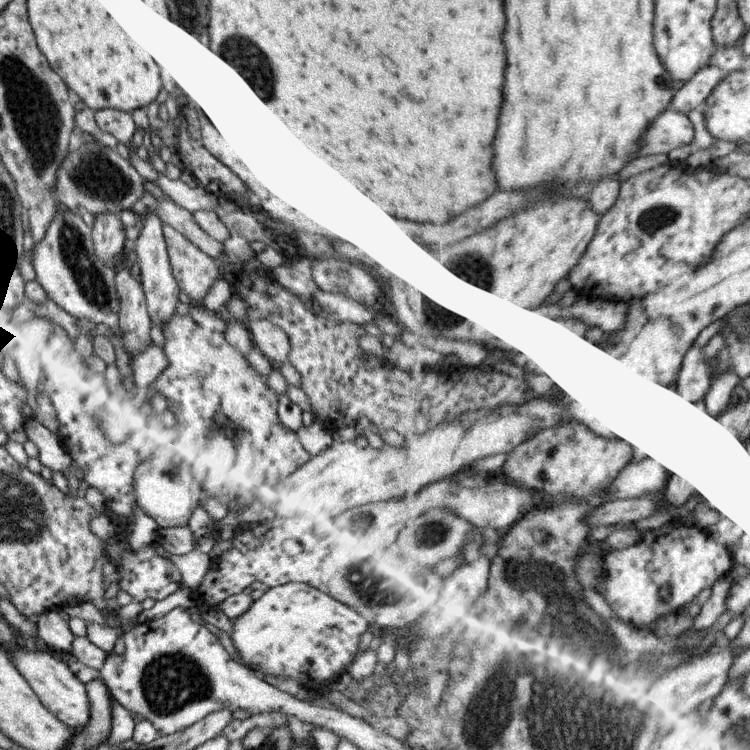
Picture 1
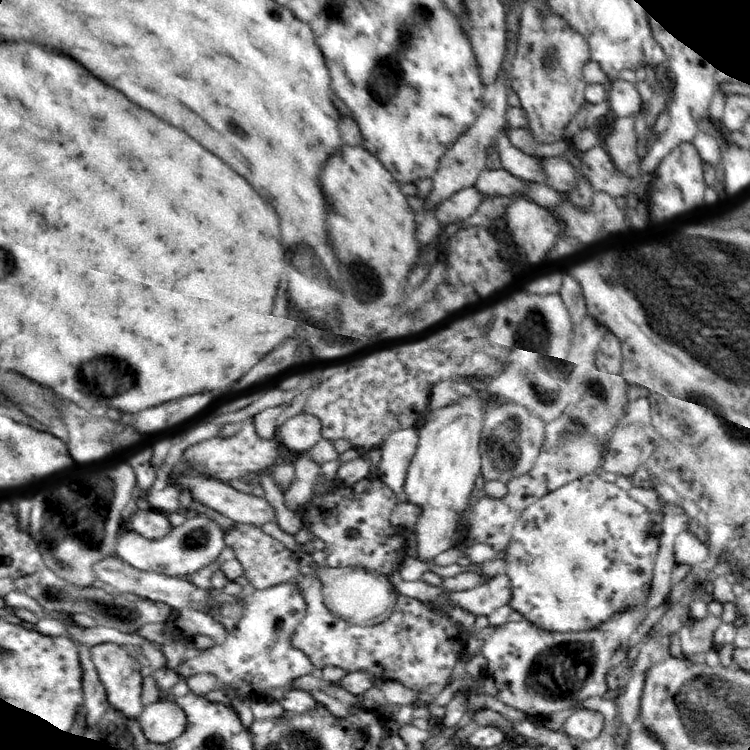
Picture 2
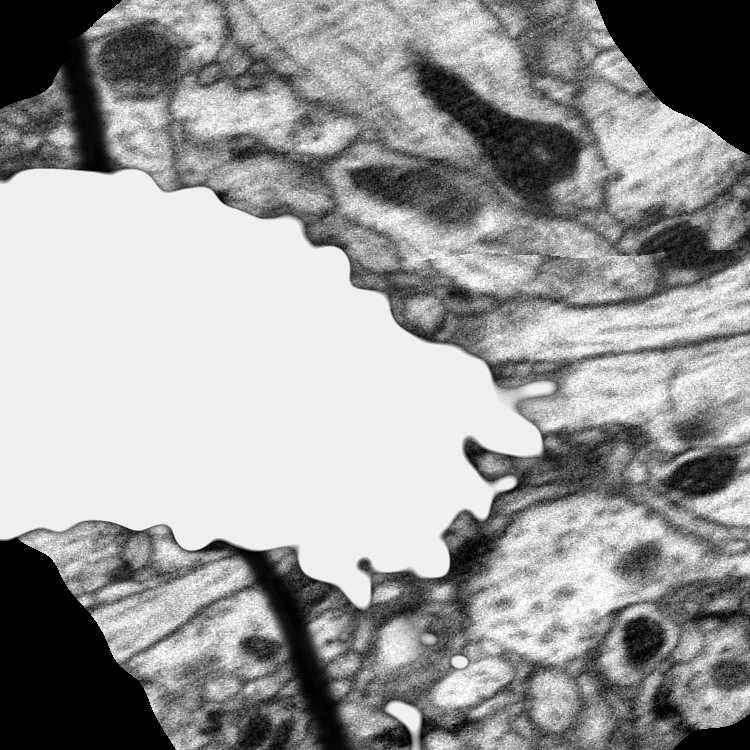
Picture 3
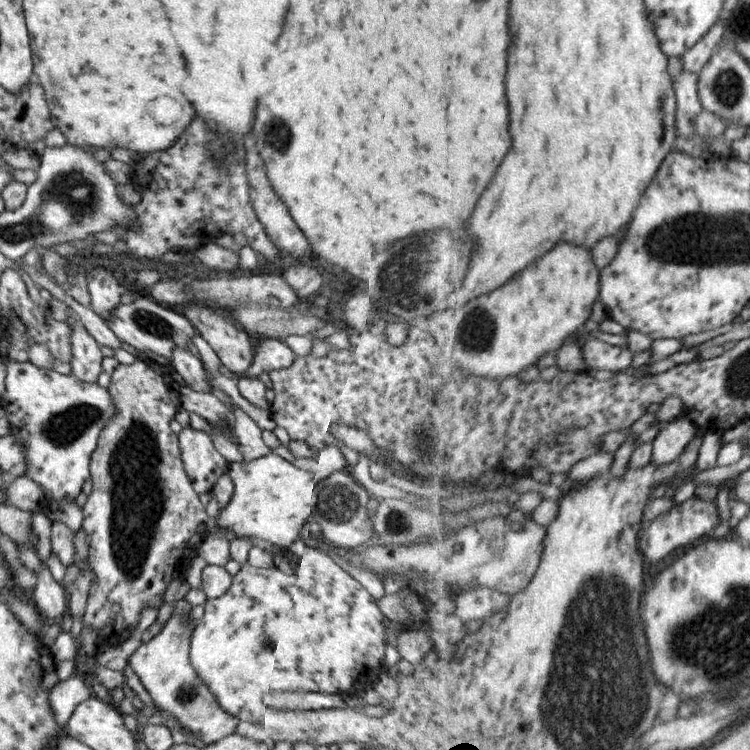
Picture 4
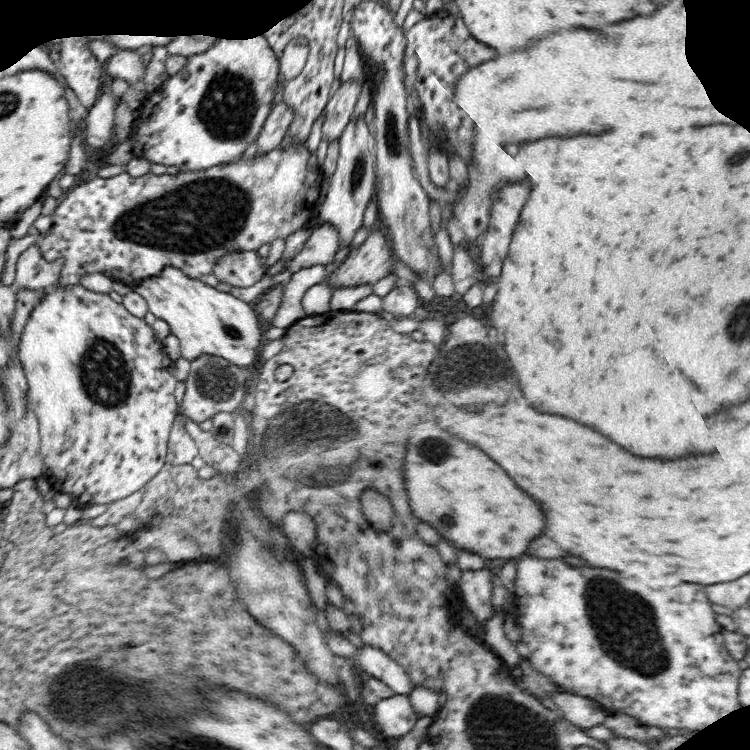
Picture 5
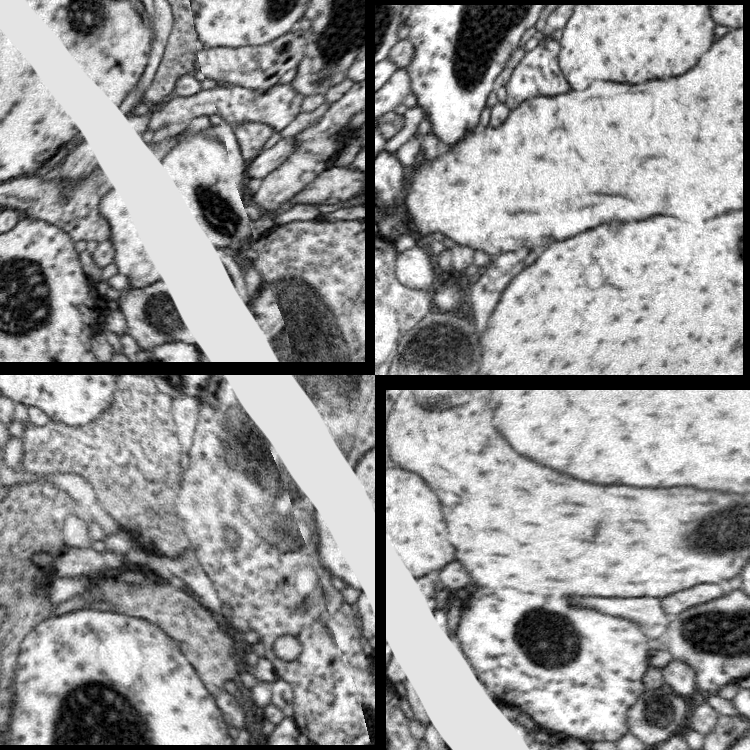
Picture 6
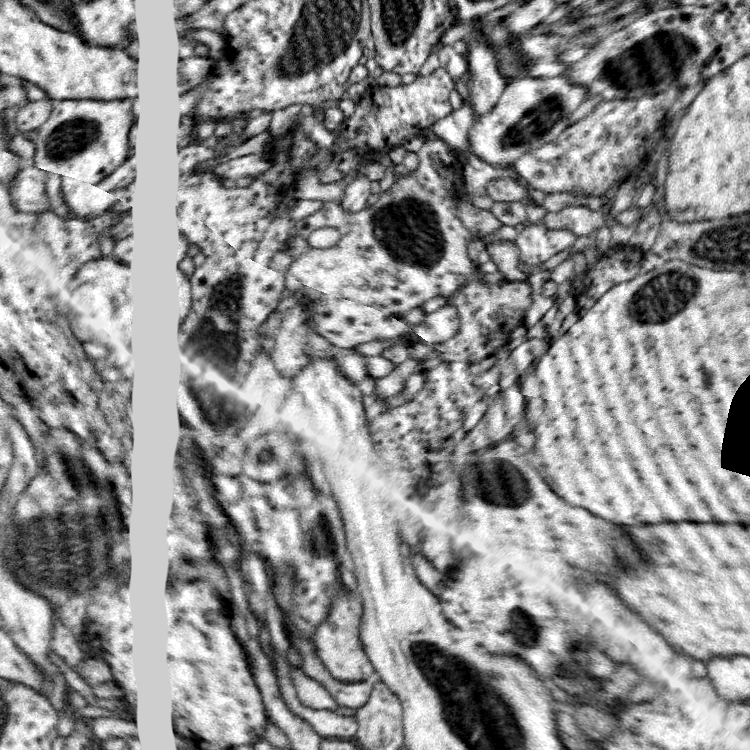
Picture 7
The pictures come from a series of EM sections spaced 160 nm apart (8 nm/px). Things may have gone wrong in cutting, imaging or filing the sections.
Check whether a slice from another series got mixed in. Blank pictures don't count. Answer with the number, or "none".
3

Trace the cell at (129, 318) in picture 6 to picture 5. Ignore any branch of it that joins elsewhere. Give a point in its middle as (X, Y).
(216, 385)

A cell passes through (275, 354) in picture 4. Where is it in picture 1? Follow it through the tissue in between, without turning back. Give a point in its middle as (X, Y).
(273, 342)

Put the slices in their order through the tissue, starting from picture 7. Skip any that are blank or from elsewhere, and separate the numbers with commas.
7, 1, 2, 4, 5, 6

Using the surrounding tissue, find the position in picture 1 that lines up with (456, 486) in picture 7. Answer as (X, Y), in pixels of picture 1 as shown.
(454, 324)

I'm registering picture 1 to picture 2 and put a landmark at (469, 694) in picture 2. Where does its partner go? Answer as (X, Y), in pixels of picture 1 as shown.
(123, 624)

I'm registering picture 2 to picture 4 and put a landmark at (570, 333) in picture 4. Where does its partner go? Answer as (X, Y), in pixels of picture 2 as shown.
(433, 220)

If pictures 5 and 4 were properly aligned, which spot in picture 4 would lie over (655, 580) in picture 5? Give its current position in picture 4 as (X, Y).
(662, 192)

